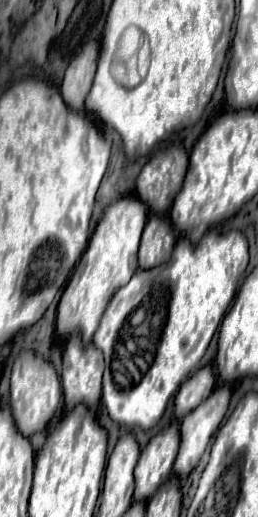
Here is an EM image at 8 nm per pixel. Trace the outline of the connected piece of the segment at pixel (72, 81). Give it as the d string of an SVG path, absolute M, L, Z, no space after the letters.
M87 41L65 69L61 95L65 103L75 111L83 109L85 97L89 93L89 87L97 69L97 59L99 59L99 43Z

